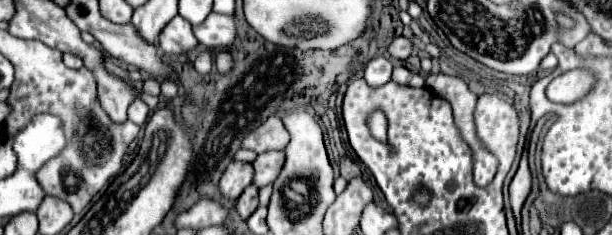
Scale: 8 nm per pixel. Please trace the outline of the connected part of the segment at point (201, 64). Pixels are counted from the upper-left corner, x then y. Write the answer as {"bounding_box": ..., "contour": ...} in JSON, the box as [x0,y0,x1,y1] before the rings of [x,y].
{"bounding_box":[193,50,213,74],"contour":[[[213,50],[201,52],[201,54],[195,58],[193,66],[195,66],[195,70],[197,70],[199,74],[209,74],[211,68],[213,68]]]}

